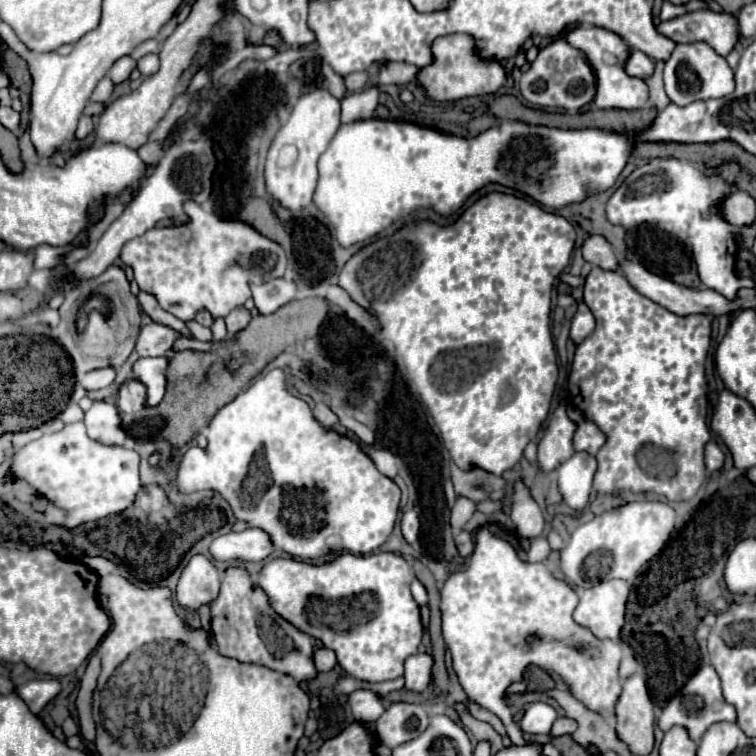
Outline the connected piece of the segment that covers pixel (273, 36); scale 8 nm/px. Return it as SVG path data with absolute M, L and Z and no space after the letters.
M268 30L266 32L266 36L260 40L260 44L266 44L266 46L272 46L272 48L276 48L276 50L286 50L286 46L282 44L282 40L280 40L280 36L278 36L278 32L276 30Z

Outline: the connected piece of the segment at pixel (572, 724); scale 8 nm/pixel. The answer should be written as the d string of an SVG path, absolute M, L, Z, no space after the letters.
M560 716L556 722L554 722L554 726L552 726L552 730L550 730L550 734L552 736L562 736L562 734L574 734L574 730L578 728L578 724L576 724L576 720L572 720L572 718L568 718L568 716Z

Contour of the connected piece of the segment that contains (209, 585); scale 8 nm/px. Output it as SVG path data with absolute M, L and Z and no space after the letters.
M206 556L190 558L178 582L176 590L178 604L182 608L198 612L200 606L212 604L218 592L220 592L220 574L214 568L214 564Z

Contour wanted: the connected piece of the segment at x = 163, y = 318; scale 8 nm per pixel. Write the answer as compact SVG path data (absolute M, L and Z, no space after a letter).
M142 290L138 292L138 302L142 304L144 312L154 320L154 322L160 322L164 326L170 326L178 332L182 332L182 336L190 336L188 328L184 326L184 322L180 318L176 318L174 314L168 314L166 310L162 310L162 306L156 302L156 298L152 298L152 294L144 294Z

